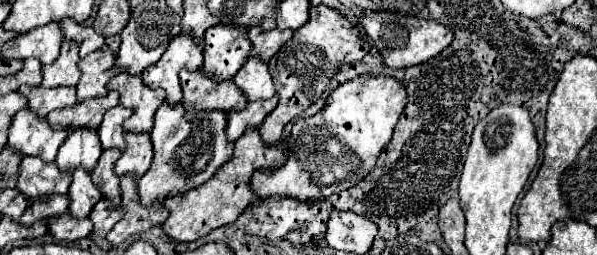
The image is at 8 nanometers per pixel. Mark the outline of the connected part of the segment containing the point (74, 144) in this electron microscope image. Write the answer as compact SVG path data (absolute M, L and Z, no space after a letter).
M82 127L82 129L70 131L70 135L66 137L64 145L58 151L56 163L62 171L64 169L72 171L76 167L84 167L86 171L92 171L100 155L102 155L102 145L98 139L98 131Z

